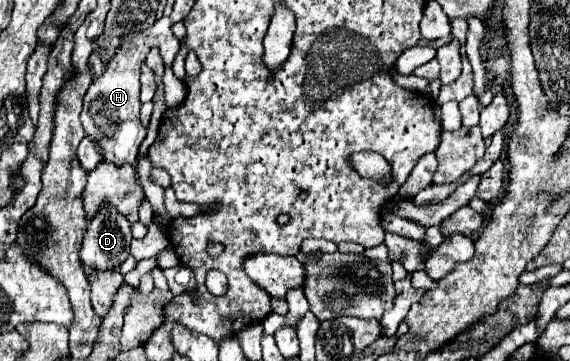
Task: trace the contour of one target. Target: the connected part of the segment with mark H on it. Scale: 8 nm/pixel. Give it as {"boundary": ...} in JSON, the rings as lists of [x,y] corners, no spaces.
{"boundary":[[[169,17],[157,19],[155,25],[149,27],[147,31],[123,35],[115,55],[105,63],[103,75],[99,79],[93,79],[93,83],[89,85],[89,89],[85,93],[83,111],[81,111],[85,133],[99,141],[99,145],[103,147],[105,161],[113,163],[117,167],[127,165],[127,163],[133,165],[137,161],[139,145],[143,143],[145,133],[147,133],[147,129],[143,127],[141,119],[139,119],[139,109],[141,109],[139,75],[141,75],[141,63],[145,61],[147,51],[151,47],[161,49],[163,61],[171,67],[171,63],[173,63],[173,59],[179,51],[179,39],[171,31],[171,19]]]}

